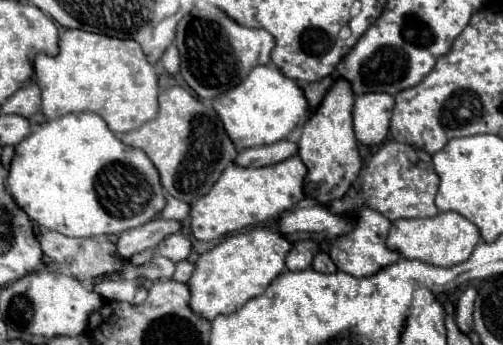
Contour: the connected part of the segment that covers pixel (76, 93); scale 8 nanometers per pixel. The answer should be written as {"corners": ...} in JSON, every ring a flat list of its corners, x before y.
{"corners":[[65,30,59,40,59,54,39,54,35,76,43,92,43,114,59,118,71,112,95,112,115,134,125,134,153,120,159,112,159,74,147,62,139,42,119,40,85,30]]}

